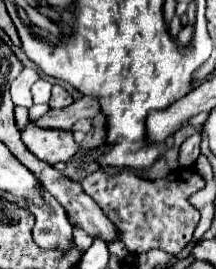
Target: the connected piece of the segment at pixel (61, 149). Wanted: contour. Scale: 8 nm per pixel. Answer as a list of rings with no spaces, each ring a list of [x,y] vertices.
[[[28,121],[28,125],[24,127],[22,141],[38,159],[50,165],[72,159],[80,149],[72,137],[72,131],[44,129],[44,127],[38,127],[34,121]]]

